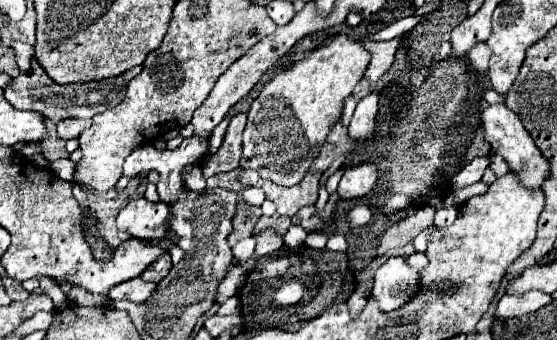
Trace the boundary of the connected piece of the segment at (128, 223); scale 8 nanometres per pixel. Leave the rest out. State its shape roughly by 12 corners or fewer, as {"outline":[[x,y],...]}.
{"outline":[[131,200],[117,228],[135,238],[163,236],[169,206]]}

